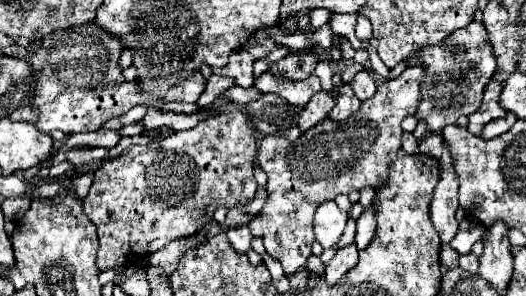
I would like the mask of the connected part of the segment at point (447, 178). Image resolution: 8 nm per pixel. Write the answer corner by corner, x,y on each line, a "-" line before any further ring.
443,143
443,155
439,159
441,165
441,181
435,187
433,203
431,203
431,219
441,235
443,243
449,243
459,229
455,219
455,211
459,207
459,179
455,179
455,167
451,167
451,151

